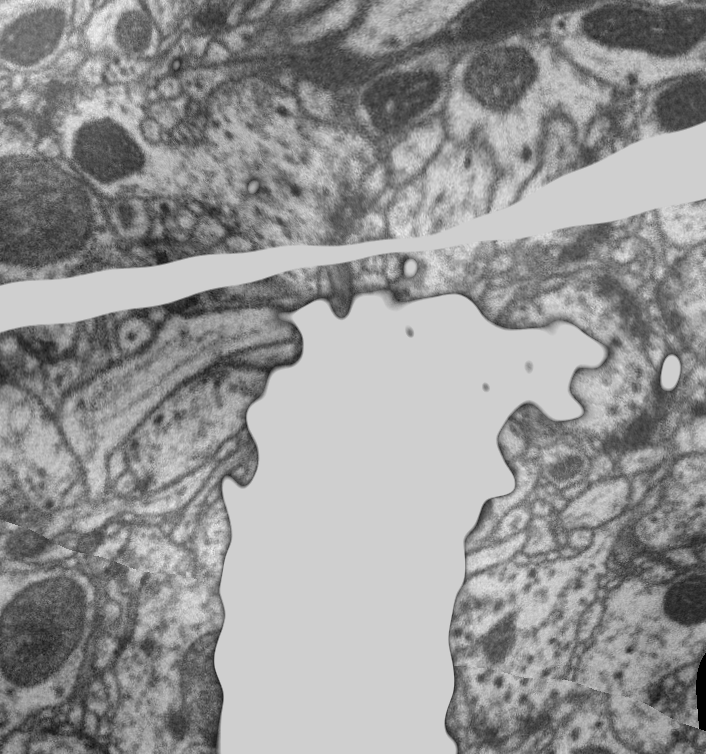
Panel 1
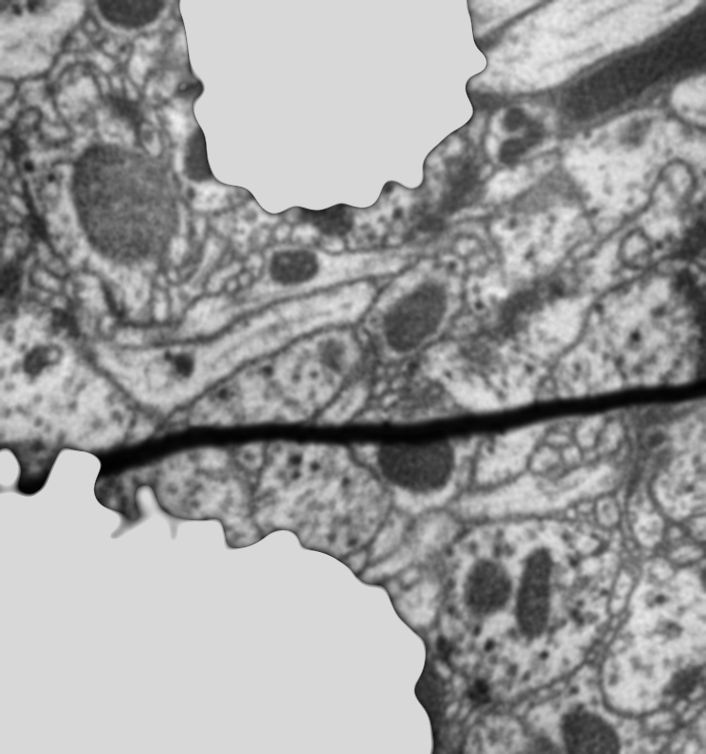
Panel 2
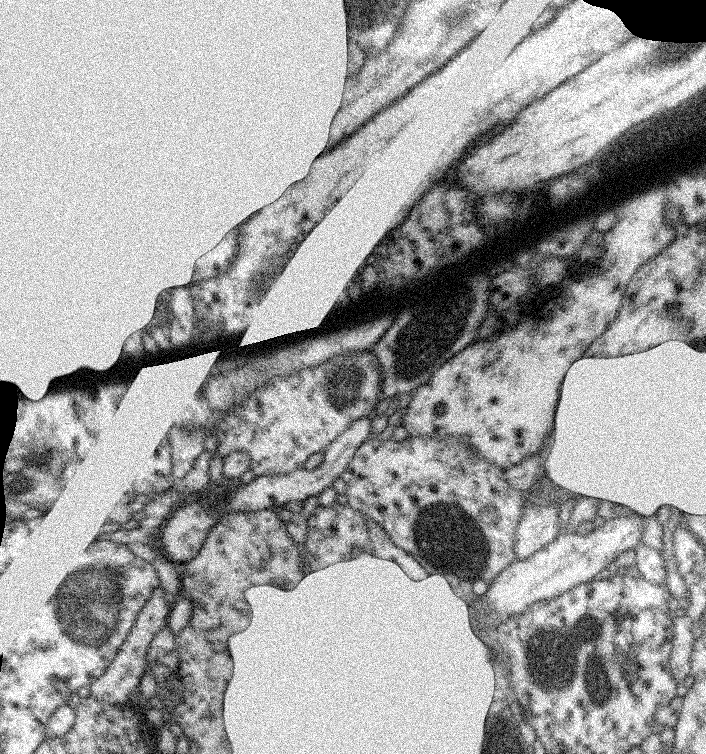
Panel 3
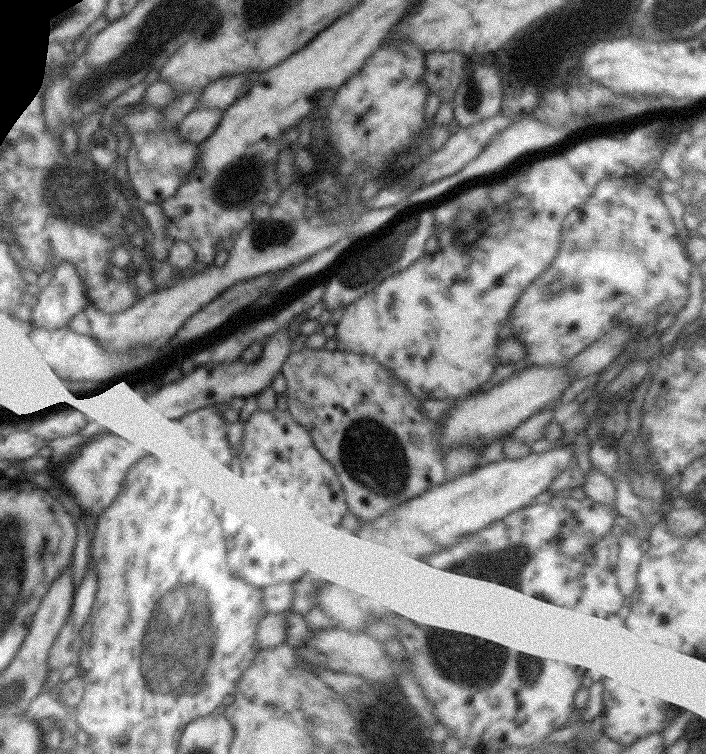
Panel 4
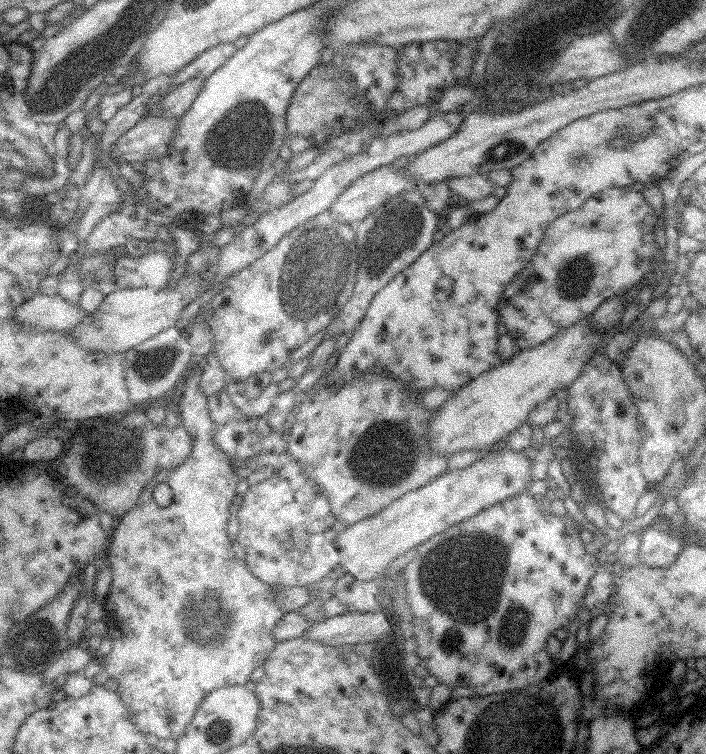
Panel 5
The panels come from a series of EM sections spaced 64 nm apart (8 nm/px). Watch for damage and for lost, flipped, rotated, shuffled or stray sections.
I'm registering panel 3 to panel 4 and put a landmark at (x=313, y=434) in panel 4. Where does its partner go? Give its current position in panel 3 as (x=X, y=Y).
(x=382, y=529)

